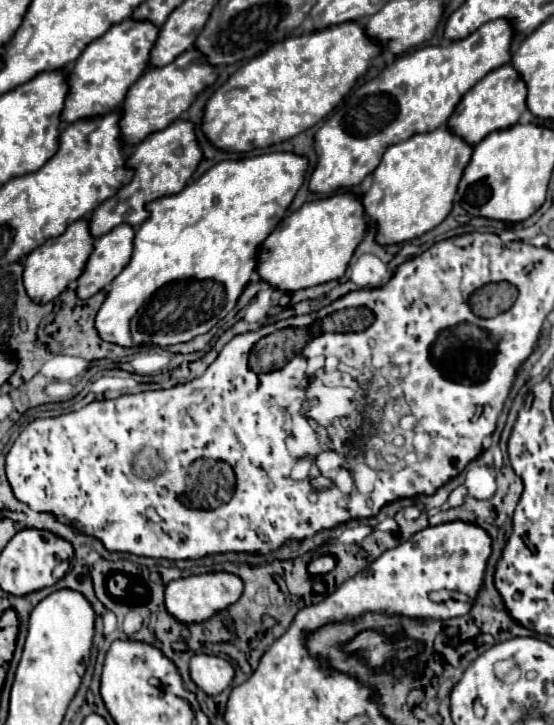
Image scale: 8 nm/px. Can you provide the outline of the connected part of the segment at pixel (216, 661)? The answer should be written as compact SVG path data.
M194 655L190 659L190 677L208 695L218 695L230 687L236 669L232 661L216 655Z

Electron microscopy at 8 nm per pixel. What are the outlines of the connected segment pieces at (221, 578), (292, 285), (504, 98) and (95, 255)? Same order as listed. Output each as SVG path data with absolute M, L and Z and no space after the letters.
M214 571L214 573L202 573L202 575L190 575L184 579L170 581L166 585L166 609L170 615L174 615L182 623L194 623L204 621L212 617L216 611L226 609L228 605L236 603L242 595L242 579L226 573L226 571Z
M338 193L326 199L304 203L298 211L288 213L260 245L256 255L256 271L262 281L286 293L340 279L364 233L364 207L358 197Z
M502 65L490 71L462 97L456 111L450 115L446 127L454 135L460 135L466 143L476 145L492 131L500 131L516 125L524 111L526 111L526 85L512 65Z
M122 223L94 241L94 251L86 259L82 275L78 277L76 295L80 299L90 299L98 291L106 289L116 275L120 275L132 257L132 239L132 227Z

